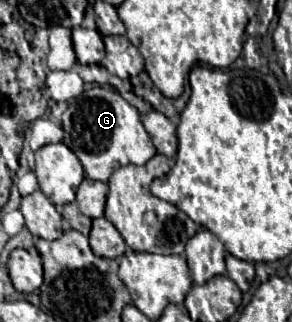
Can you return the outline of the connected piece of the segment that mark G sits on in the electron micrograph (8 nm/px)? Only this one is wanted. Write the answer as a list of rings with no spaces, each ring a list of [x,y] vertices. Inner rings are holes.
[[[92,87],[68,103],[62,113],[62,129],[66,133],[64,143],[80,159],[84,173],[92,181],[108,181],[110,175],[124,165],[144,165],[156,155],[156,147],[146,133],[140,113],[118,91],[106,87]]]

